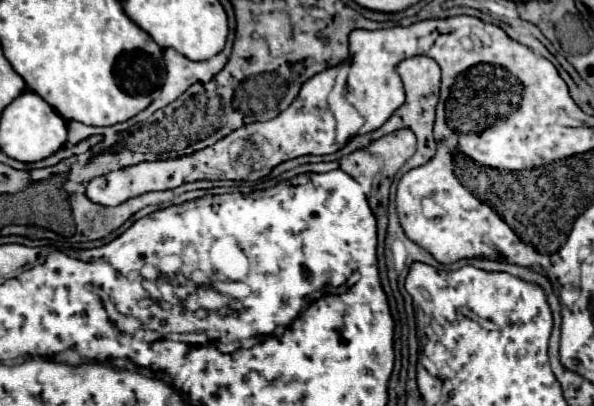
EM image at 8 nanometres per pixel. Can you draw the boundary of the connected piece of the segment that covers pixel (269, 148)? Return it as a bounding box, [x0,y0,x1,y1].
[85,67,339,207]

